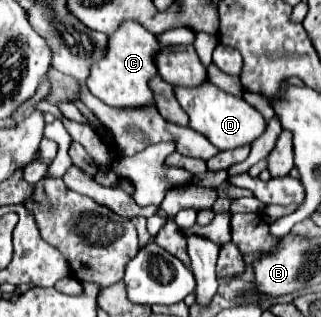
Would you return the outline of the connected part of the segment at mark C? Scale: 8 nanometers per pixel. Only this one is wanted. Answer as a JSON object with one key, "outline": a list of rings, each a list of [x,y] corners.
{"outline":[[[122,21],[116,33],[108,37],[108,53],[90,69],[86,85],[92,95],[112,107],[144,107],[154,105],[148,81],[156,75],[154,55],[160,49],[158,39],[136,21]]]}

